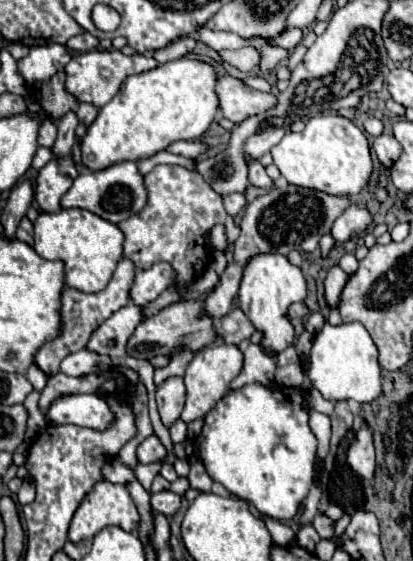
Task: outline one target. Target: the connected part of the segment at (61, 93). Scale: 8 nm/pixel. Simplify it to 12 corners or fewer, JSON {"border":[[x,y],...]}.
{"border":[[64,72],[40,86],[40,104],[54,120],[78,108]]}

